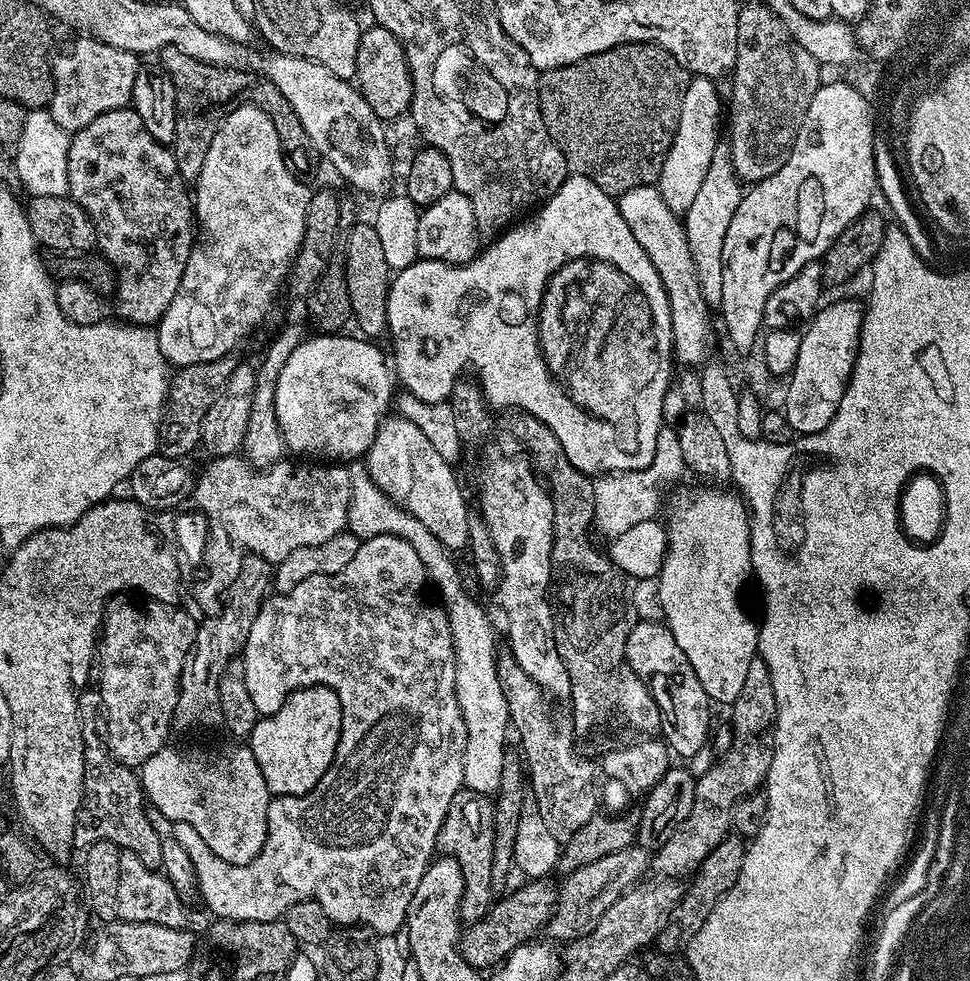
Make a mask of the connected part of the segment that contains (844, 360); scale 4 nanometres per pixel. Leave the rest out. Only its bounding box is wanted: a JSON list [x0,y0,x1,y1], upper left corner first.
[782,300,865,436]

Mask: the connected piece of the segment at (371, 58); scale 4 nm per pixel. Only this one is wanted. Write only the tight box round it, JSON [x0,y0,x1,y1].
[354,26,412,122]

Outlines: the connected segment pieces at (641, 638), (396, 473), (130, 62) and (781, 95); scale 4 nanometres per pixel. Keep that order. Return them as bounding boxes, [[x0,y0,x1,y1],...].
[[624,622,713,758],[366,414,470,550],[50,34,142,134],[726,3,822,186]]

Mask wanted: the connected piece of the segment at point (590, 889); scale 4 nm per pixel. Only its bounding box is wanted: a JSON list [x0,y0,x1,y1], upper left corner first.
[544,844,651,944]

